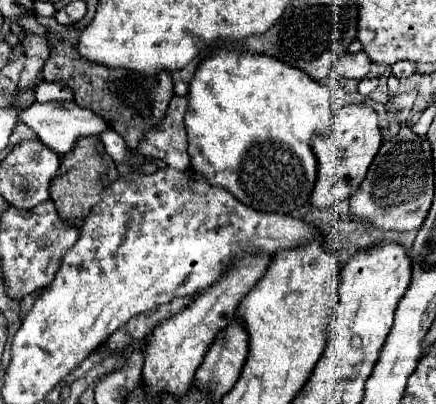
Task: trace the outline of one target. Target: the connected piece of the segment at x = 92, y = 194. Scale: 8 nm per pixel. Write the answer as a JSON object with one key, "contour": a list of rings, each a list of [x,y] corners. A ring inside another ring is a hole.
{"contour":[[[82,138],[74,146],[74,152],[66,152],[66,156],[62,156],[58,176],[54,176],[54,184],[50,184],[50,198],[56,204],[58,214],[66,222],[74,222],[90,212],[90,208],[98,202],[100,192],[116,178],[118,178],[116,164],[106,154],[100,138]]]}

